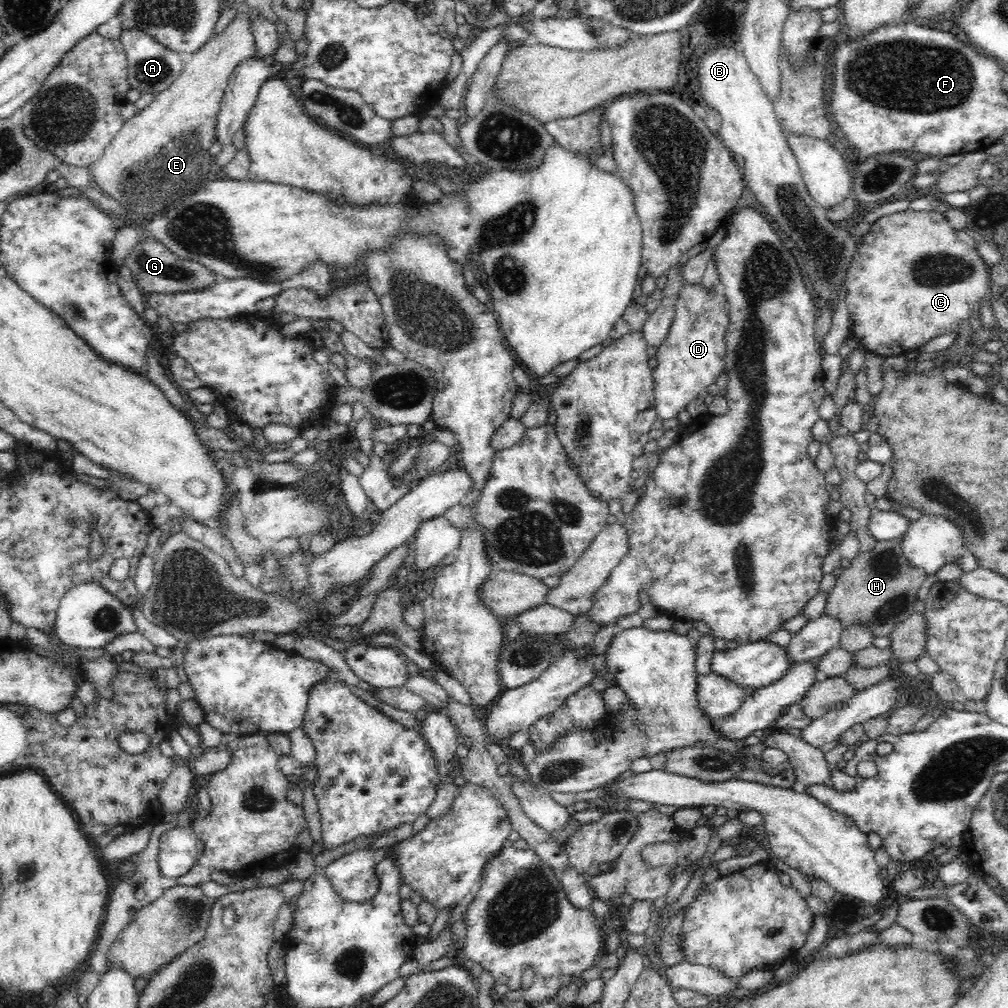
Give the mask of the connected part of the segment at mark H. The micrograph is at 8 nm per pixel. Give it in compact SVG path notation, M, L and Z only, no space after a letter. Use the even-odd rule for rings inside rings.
M901 539L880 540L870 551L858 551L850 565L827 592L823 614L840 621L846 629L855 623L868 625L874 637L888 637L900 622L915 612L918 589L927 572L913 567L901 549Z

